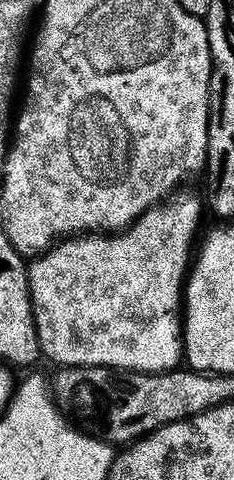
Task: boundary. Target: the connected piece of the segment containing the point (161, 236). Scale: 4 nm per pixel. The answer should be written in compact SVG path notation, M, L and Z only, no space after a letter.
M181 194L170 197L168 200L153 206L151 209L146 210L144 214L141 214L136 218L131 226L128 226L125 230L120 232L105 233L105 232L90 232L88 234L79 234L76 236L70 236L64 240L58 241L56 244L49 247L44 254L32 259L28 263L27 269L29 271L29 295L31 296L31 304L33 305L33 319L35 320L35 328L37 329L37 335L39 336L39 344L41 345L41 354L44 357L49 357L51 361L57 362L58 367L63 366L107 366L114 370L136 370L138 374L161 374L165 370L175 370L182 365L183 362L183 295L185 293L185 280L189 273L191 265L191 259L195 254L195 243L199 238L199 231L201 226L201 210L203 214L203 202L200 197L197 198L193 194Z

